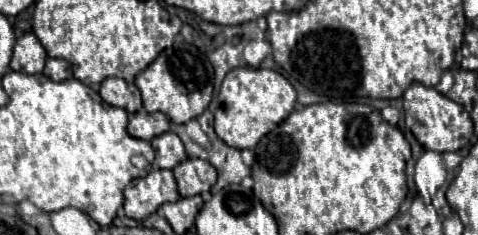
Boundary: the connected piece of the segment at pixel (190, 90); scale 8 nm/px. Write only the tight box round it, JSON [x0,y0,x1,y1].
[135,41,213,123]

